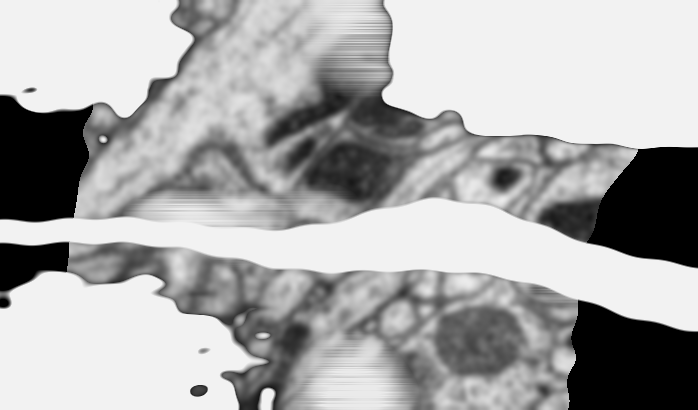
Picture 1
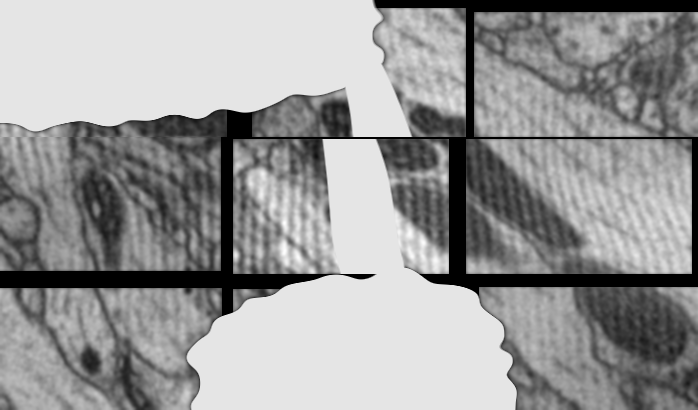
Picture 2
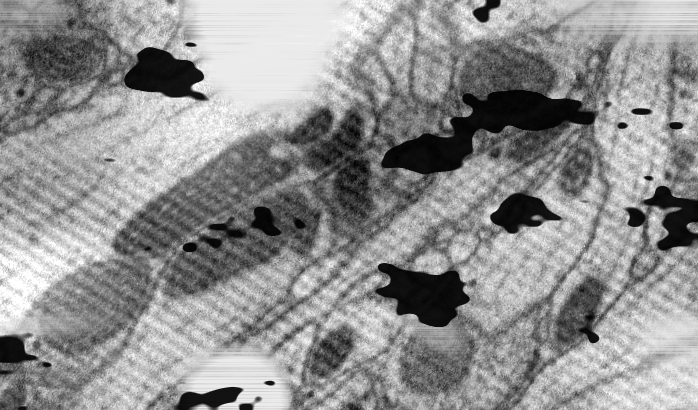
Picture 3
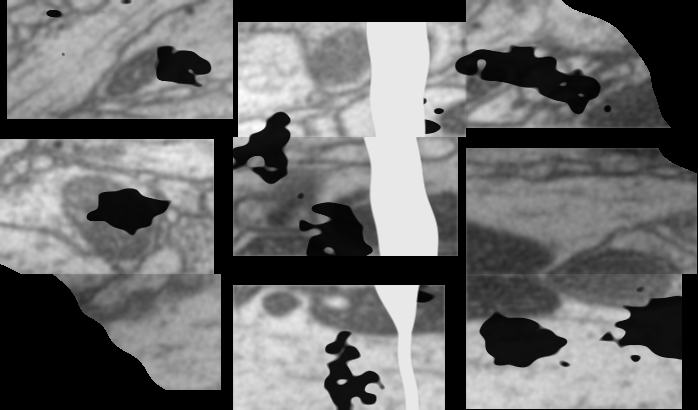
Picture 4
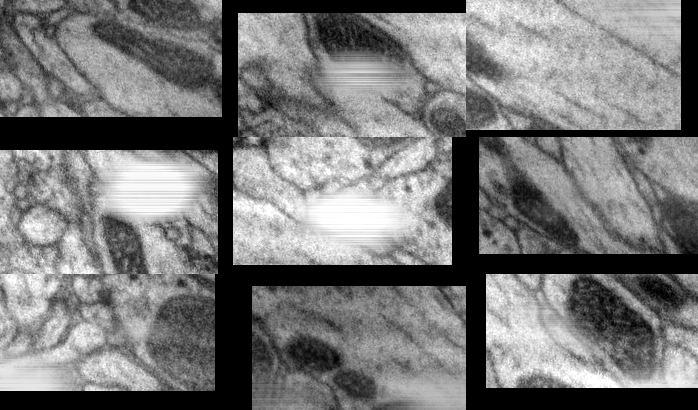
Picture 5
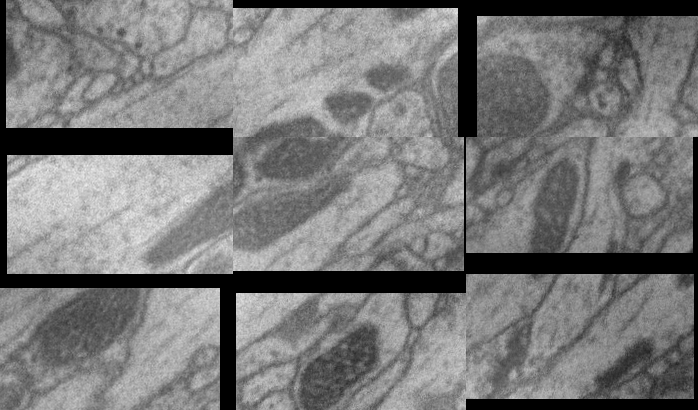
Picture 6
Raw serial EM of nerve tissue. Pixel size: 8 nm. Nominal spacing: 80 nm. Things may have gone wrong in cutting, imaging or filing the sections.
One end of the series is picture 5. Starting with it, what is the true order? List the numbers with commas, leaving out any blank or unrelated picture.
5, 6, 2, 4, 3, 1

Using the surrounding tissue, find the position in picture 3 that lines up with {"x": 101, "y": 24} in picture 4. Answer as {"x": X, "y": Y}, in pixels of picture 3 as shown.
{"x": 632, "y": 199}

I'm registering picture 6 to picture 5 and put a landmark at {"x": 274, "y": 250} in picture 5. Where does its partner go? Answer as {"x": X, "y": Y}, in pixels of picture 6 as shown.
{"x": 183, "y": 113}

